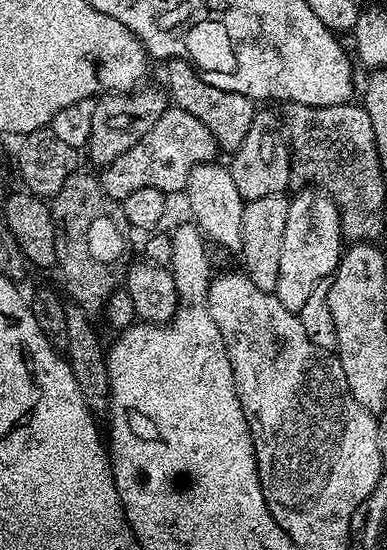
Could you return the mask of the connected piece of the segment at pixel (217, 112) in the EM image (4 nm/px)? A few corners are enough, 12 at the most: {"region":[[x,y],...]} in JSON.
{"region":[[190,60],[166,61],[174,107],[205,122],[224,153],[245,142],[257,111],[217,90]]}

